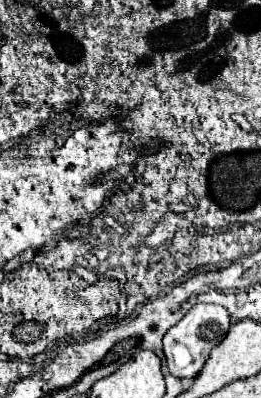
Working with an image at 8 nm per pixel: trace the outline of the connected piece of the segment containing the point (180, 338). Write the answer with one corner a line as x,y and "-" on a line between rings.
194,305
184,319
164,335
164,355
174,377
196,377
206,363
212,347
222,343
230,329
230,315
222,305

